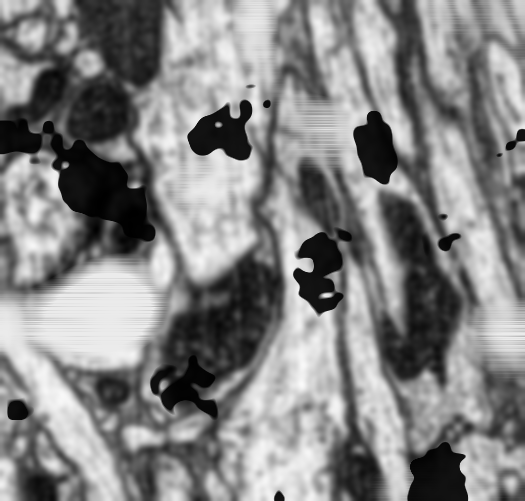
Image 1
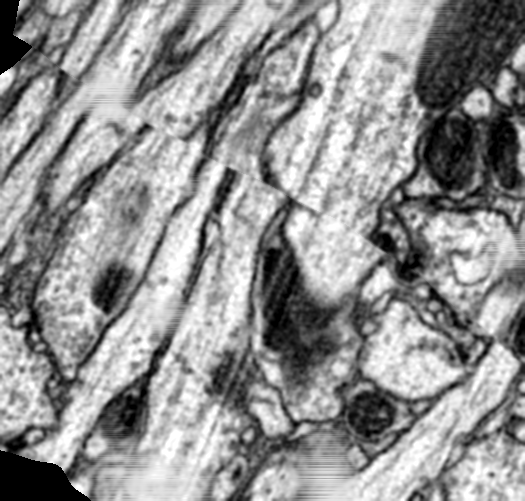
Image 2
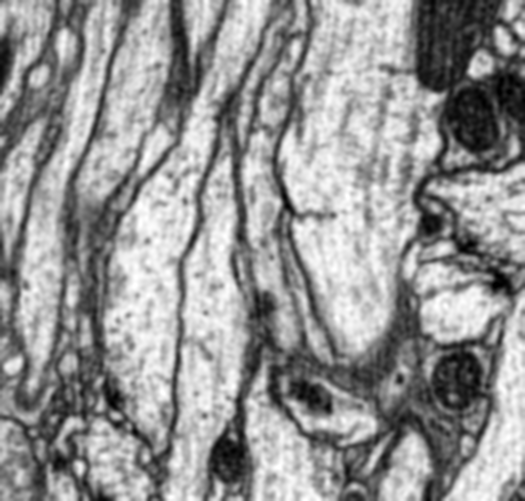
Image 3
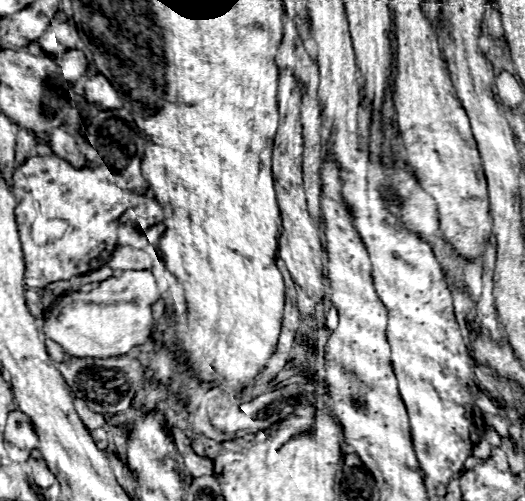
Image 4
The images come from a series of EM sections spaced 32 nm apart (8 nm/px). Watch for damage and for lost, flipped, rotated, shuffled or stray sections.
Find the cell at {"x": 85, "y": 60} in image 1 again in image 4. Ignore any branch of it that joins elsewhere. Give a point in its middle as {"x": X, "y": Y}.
{"x": 99, "y": 93}

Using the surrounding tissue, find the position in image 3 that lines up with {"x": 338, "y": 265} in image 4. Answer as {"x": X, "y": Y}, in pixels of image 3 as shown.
{"x": 229, "y": 202}

